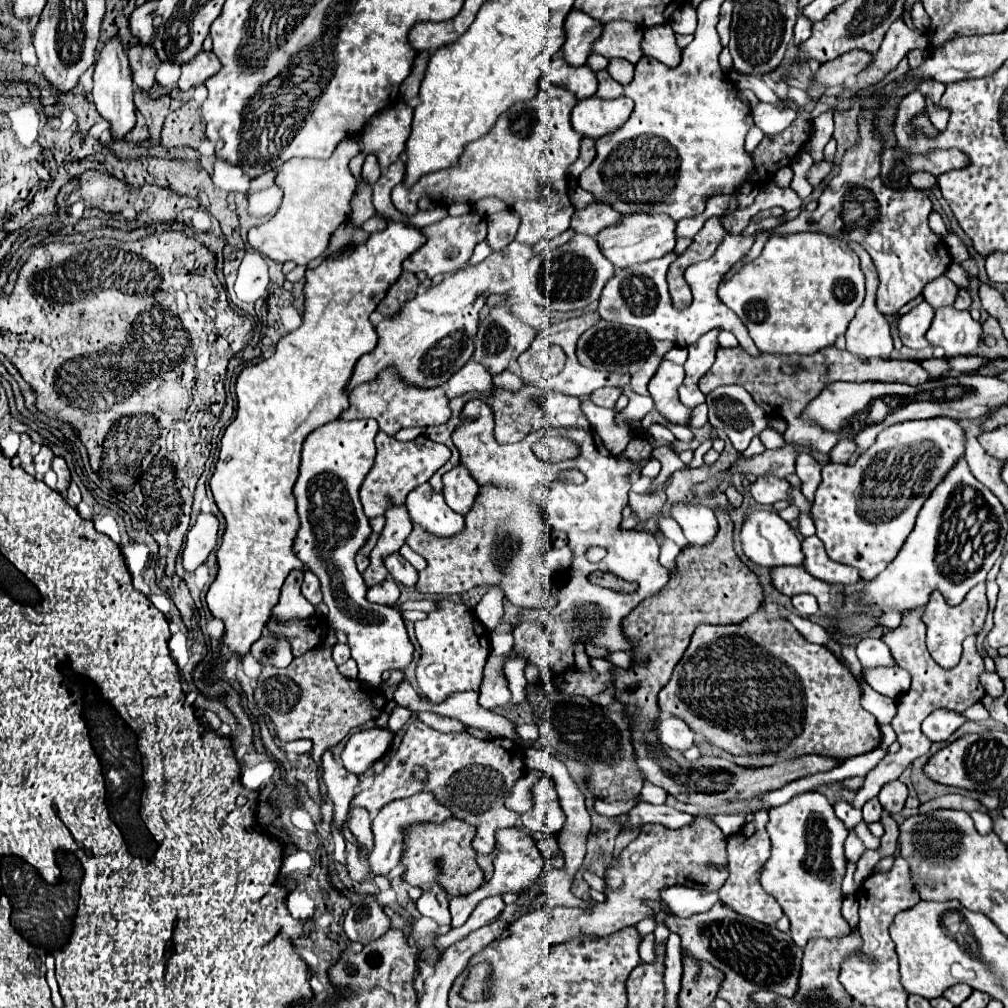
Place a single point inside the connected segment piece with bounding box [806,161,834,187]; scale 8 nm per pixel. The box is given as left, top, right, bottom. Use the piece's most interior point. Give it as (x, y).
(819, 170)

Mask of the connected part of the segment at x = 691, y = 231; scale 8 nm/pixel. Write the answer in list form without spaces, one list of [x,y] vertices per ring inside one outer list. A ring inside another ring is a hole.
[[[708,211],[700,213],[700,215],[696,215],[696,217],[682,219],[682,221],[678,223],[676,235],[678,235],[678,237],[694,237],[694,235],[702,229],[702,225],[704,225],[708,219],[710,219],[710,213],[708,213]]]

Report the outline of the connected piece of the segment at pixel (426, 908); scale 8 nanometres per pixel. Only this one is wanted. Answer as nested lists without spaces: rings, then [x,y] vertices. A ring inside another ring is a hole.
[[[432,889],[432,893],[422,893],[422,897],[416,901],[416,907],[424,917],[430,917],[438,925],[450,925],[448,897],[444,897],[440,889]]]

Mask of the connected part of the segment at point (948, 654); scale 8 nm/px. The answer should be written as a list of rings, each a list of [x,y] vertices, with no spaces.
[[[976,585],[976,589],[970,591],[970,595],[956,607],[950,607],[944,597],[940,597],[940,593],[932,593],[924,613],[922,613],[922,621],[926,625],[926,645],[928,651],[932,655],[932,659],[944,667],[944,669],[952,669],[958,665],[960,655],[962,655],[962,641],[968,635],[978,635],[982,631],[984,619],[988,613],[988,599],[986,599],[986,585]]]

